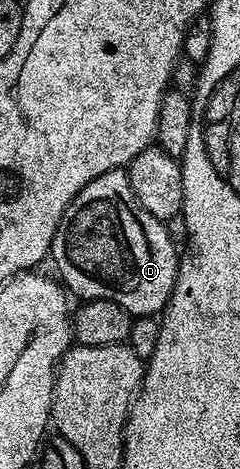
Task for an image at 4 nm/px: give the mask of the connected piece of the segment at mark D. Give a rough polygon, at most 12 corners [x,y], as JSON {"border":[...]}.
{"border":[[125,170],[84,185],[50,255],[82,301],[154,317],[180,251]]}

